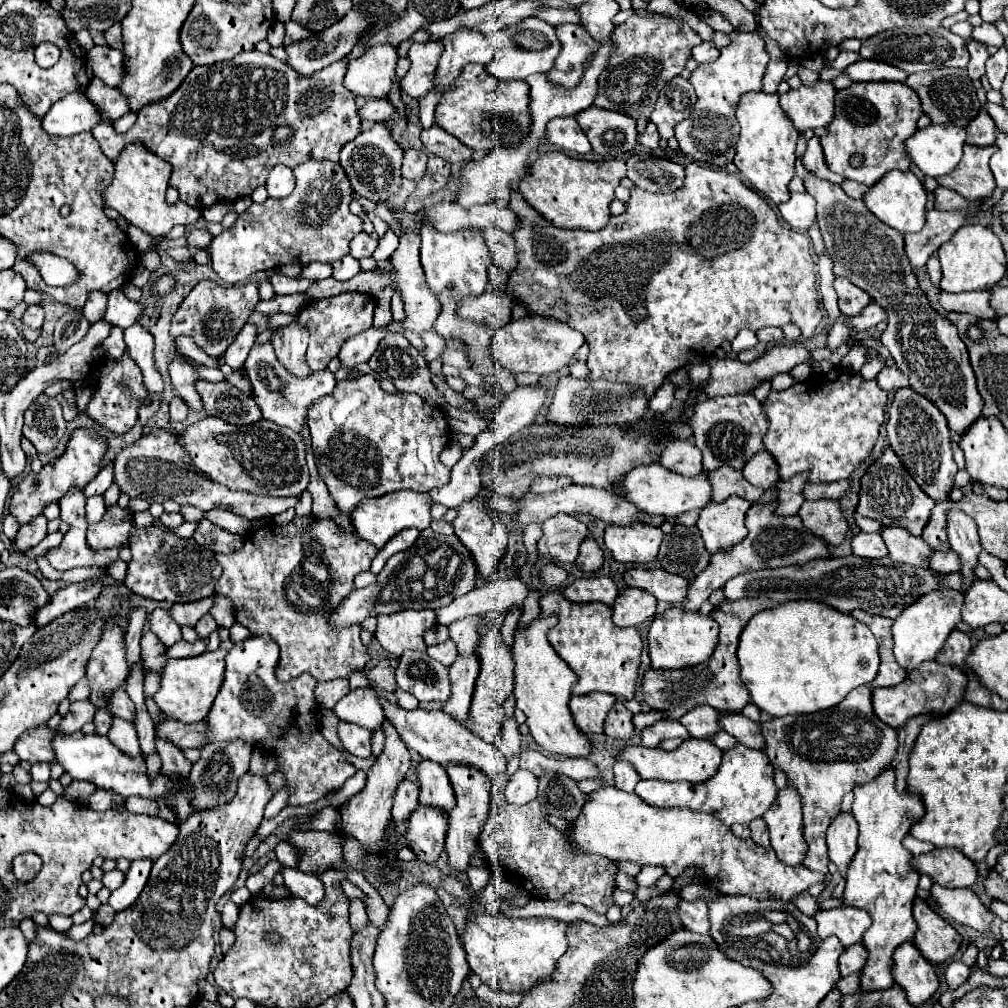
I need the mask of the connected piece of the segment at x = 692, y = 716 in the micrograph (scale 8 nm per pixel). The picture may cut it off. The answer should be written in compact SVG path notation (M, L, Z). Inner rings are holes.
M697 706L697 708L689 710L687 714L683 714L679 718L679 722L689 730L691 736L705 738L709 734L719 732L717 718L719 718L719 714L711 706Z

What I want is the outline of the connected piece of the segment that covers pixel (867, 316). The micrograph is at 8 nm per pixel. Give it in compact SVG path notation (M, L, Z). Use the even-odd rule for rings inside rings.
M873 300L860 314L847 318L847 320L849 320L847 326L853 328L855 332L863 332L863 330L875 328L875 326L877 326L879 322L883 322L885 318L887 318L887 316L885 316L885 310L883 310L883 308Z

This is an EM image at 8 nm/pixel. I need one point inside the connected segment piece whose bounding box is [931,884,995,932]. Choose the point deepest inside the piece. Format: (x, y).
(963, 906)

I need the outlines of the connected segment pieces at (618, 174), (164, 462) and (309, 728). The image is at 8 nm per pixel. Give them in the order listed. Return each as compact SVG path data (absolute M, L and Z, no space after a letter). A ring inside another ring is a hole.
M547 152L531 164L531 176L523 180L519 192L533 210L559 228L599 230L609 220L609 202L615 198L613 190L625 172L623 160L591 162L575 160L561 152Z
M153 428L151 434L139 438L135 444L121 450L115 458L115 482L121 486L121 492L129 494L131 498L143 498L147 502L177 500L179 504L191 504L209 512L213 508L221 508L233 514L239 514L247 520L259 520L267 516L277 516L287 508L295 508L299 502L297 496L287 498L273 498L273 496L253 496L249 492L233 492L227 490L223 484L213 482L207 474L199 472L191 456L179 444L179 436L165 428Z
M251 636L229 650L225 658L225 682L207 716L207 740L243 738L253 746L273 750L277 754L277 764L285 770L287 784L291 786L289 804L305 806L323 798L327 792L341 788L357 768L317 730L317 706L313 696L317 680L311 674L301 674L283 684L275 678L277 660L279 646L269 636Z

